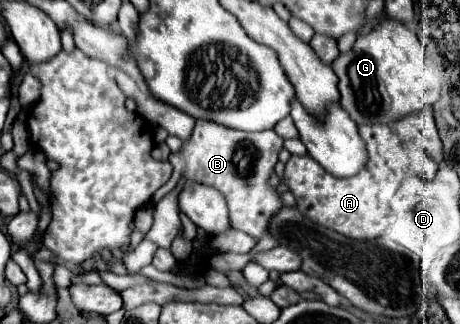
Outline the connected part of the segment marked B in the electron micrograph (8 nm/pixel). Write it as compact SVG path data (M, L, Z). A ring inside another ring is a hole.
M198 119L190 139L184 141L178 153L170 155L168 161L172 163L172 175L154 193L152 201L154 204L160 201L174 189L181 177L206 183L224 195L230 213L230 227L250 233L250 237L254 239L260 239L262 235L266 235L266 221L270 221L270 213L282 209L284 205L276 187L268 183L270 175L274 173L274 165L278 163L278 153L282 151L282 147L284 139L278 133L274 133L274 129L246 133Z

